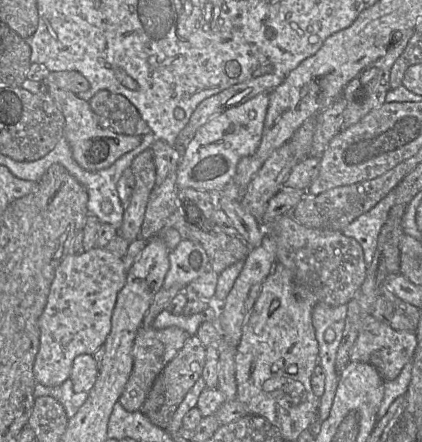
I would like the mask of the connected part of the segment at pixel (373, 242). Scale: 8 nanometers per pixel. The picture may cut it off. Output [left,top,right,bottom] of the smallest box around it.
[342,189,395,265]

